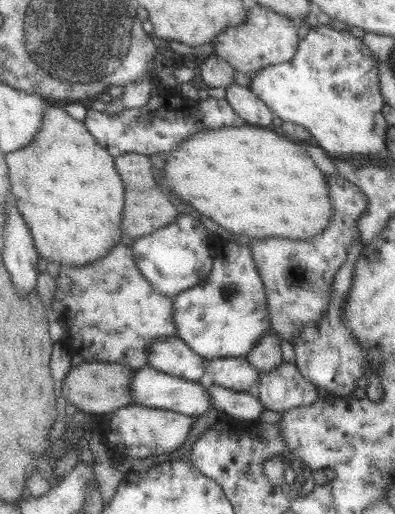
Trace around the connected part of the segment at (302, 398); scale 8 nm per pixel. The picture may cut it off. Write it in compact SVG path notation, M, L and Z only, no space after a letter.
M283 361L268 371L259 371L258 380L253 390L263 408L283 413L285 410L296 406L308 406L320 397L321 391L309 380L306 380L295 367Z

